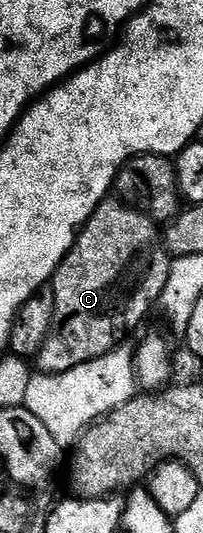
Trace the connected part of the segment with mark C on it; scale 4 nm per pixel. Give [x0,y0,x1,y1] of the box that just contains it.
[35,197,171,375]

